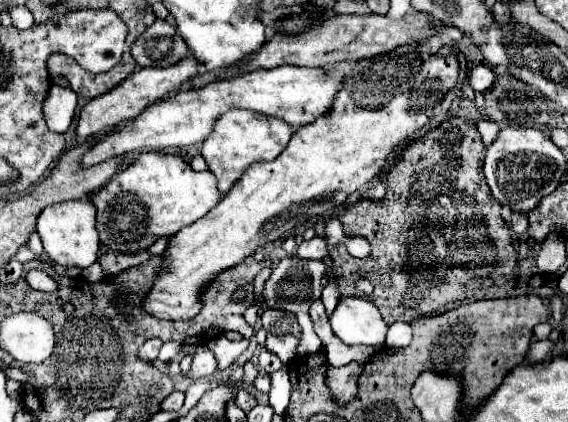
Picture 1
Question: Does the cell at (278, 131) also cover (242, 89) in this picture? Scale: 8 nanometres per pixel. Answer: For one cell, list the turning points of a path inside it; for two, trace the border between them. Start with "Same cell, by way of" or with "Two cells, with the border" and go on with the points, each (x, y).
Two cells, with the border (202, 143), (213, 132), (219, 117), (222, 117), (231, 109), (238, 108), (243, 108), (246, 112), (278, 117), (294, 130)

